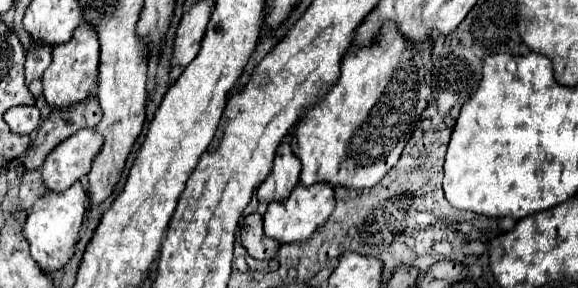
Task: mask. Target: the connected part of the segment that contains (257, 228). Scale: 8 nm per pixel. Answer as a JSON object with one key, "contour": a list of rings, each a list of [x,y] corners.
{"contour":[[[251,213],[243,217],[239,227],[239,239],[241,245],[247,249],[247,253],[259,261],[273,259],[281,245],[279,241],[273,241],[263,233],[263,217],[259,213]]]}

